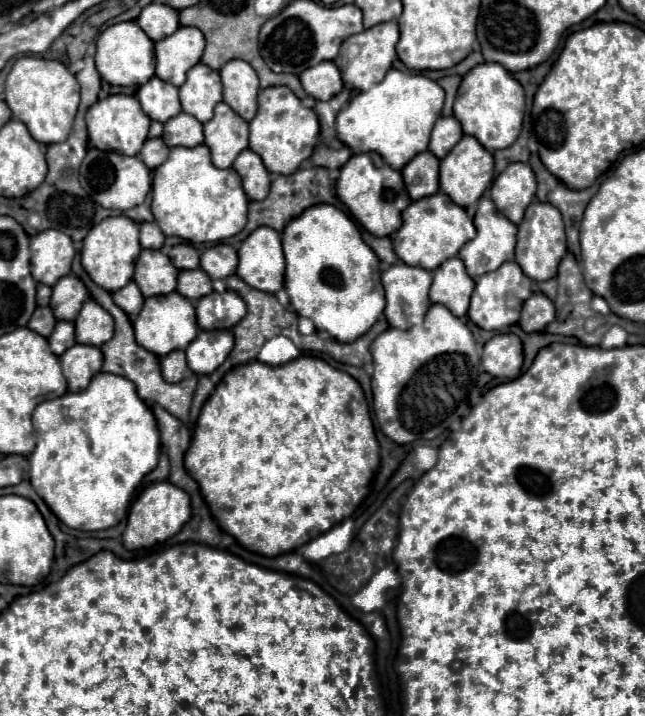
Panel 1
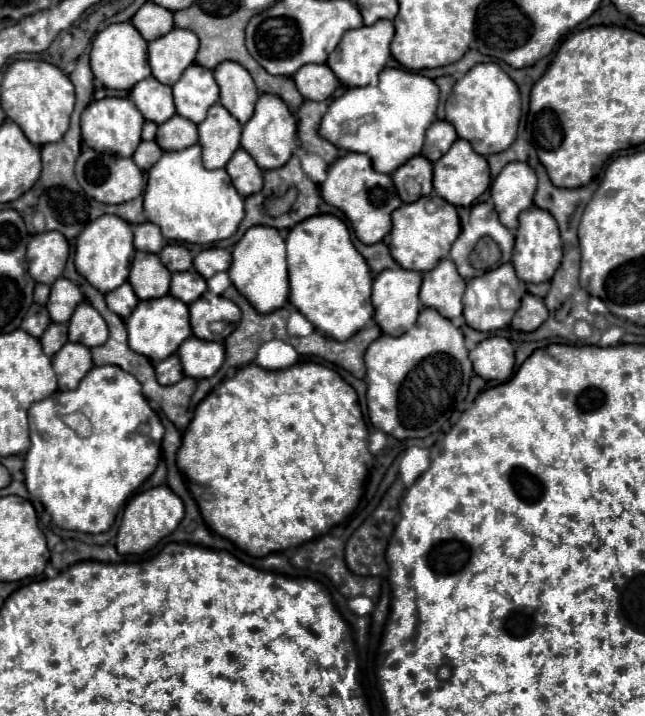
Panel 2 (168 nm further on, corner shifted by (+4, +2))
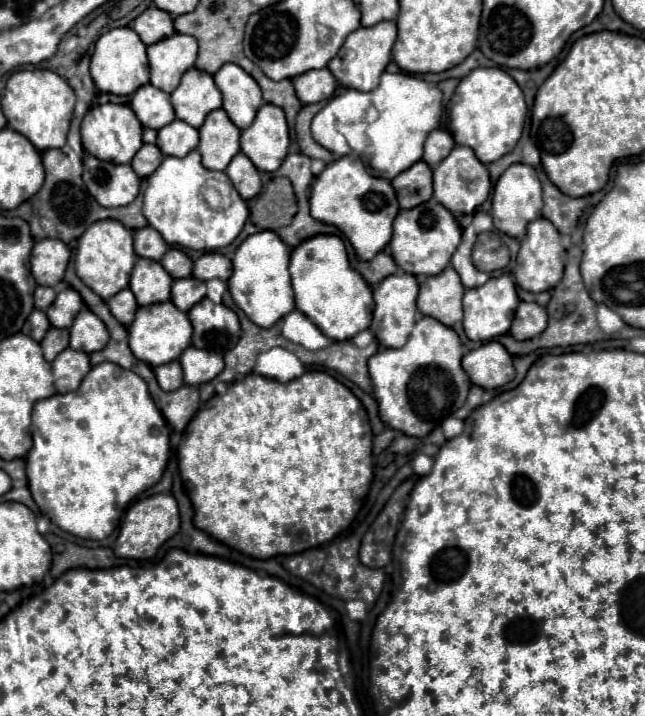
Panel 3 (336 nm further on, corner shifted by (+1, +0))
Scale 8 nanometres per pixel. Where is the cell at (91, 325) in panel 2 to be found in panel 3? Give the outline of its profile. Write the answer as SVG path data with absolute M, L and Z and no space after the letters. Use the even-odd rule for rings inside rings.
M84 306L70 328L70 348L92 354L94 350L102 350L106 342L108 342L106 324L90 308Z

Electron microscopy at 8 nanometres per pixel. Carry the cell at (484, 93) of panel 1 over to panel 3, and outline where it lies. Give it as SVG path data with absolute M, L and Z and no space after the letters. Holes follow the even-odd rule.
M476 68L464 76L456 88L450 104L448 130L456 144L470 146L476 152L476 158L488 164L512 152L522 134L526 110L520 86L502 68Z

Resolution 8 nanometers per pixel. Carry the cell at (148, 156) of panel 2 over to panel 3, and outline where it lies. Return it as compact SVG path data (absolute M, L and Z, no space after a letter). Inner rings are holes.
M144 144L138 154L134 156L132 160L132 166L134 166L134 172L140 176L140 178L146 178L150 176L162 162L164 154L158 150L156 144Z

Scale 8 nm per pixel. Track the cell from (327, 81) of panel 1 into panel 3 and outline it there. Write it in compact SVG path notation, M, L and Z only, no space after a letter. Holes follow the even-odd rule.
M328 68L308 70L306 74L300 74L298 78L292 78L292 82L294 82L298 98L304 104L322 102L322 100L330 98L336 90L336 78L332 76L332 72Z

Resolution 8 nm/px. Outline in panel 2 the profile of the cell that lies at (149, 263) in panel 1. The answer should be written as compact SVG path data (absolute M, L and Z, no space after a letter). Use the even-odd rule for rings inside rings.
M137 252L131 264L129 284L133 286L139 300L153 300L159 296L169 294L171 272L163 268L157 254Z

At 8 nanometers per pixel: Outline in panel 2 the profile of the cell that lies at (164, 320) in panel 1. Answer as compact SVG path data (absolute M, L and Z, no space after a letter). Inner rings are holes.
M171 294L155 300L143 300L135 306L135 312L125 320L127 330L129 330L129 344L131 350L151 358L153 362L159 362L171 352L179 350L179 344L191 336L191 324L189 324L189 310L187 304L181 300L175 300Z

